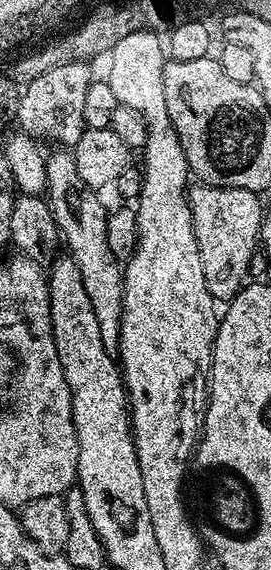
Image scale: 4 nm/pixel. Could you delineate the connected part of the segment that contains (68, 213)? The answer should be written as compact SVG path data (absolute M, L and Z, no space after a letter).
M66 149L55 150L51 150L46 159L46 195L50 210L56 219L61 240L65 248L67 245L69 256L83 276L84 291L91 300L92 311L95 312L96 323L99 324L100 339L104 342L105 350L115 354L122 326L124 273L122 263L112 254L107 243L109 212L107 206L104 207L100 201L101 196L80 177L73 154Z

